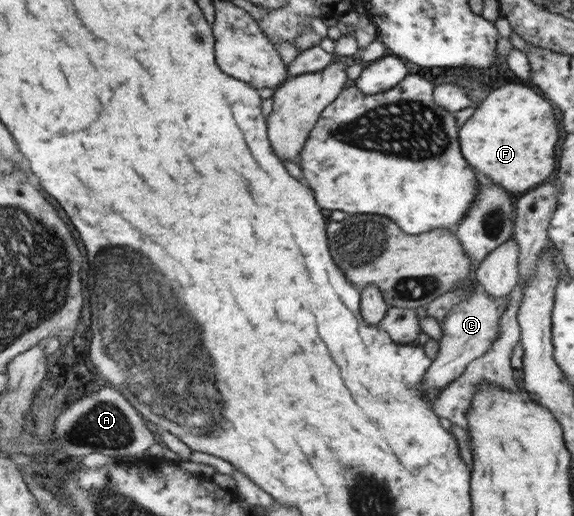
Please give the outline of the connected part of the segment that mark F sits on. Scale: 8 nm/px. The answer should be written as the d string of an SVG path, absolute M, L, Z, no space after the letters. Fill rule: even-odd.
M509 83L493 89L485 101L481 101L481 109L475 109L461 127L465 161L491 181L497 181L497 185L503 185L507 192L515 194L533 189L551 175L555 169L557 139L555 113L549 101L523 84Z

